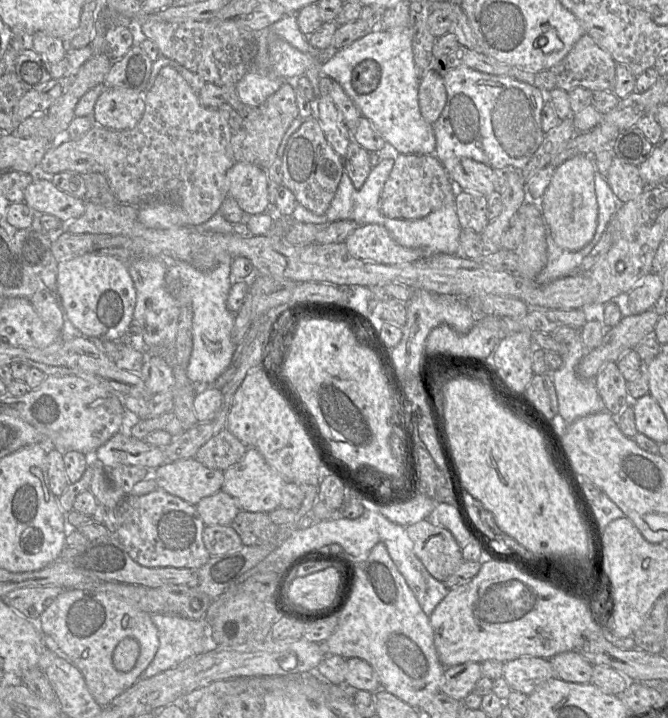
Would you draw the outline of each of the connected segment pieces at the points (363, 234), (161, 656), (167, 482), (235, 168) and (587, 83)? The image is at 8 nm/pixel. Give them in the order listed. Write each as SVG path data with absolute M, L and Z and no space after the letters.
M378 224L359 225L344 243L353 257L380 264L410 263L432 255L399 245L387 229Z
M161 613L151 614L151 619L158 631L159 648L152 662L141 674L140 679L147 679L155 676L178 666L191 657L215 650L219 647L212 639L211 627L207 627L204 620L193 620L181 616Z
M195 457L165 462L150 471L158 489L177 496L192 505L196 505L202 498L220 491L224 481L223 471L204 466Z
M244 162L235 163L226 173L228 196L232 197L247 215L269 210L267 170Z
M584 33L568 54L549 70L556 76L557 88L566 92L576 87L613 91L616 64L609 52Z

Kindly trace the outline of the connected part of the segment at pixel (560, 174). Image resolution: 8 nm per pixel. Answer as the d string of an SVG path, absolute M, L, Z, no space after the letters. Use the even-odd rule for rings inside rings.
M579 154L558 166L540 202L548 232L561 248L579 251L593 239L597 228L598 203L594 181L593 158Z

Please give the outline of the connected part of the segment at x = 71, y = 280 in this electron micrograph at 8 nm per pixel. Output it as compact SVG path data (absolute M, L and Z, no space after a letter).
M88 252L58 262L57 291L66 318L80 335L93 340L112 341L129 331L136 290L127 261Z

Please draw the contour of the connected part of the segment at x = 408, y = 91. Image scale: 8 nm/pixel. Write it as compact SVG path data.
M381 23L362 38L349 46L334 51L320 65L323 76L337 81L347 95L359 108L363 117L370 120L385 142L394 146L404 155L434 155L436 152L436 136L433 125L422 116L419 105L420 81L414 61L412 34L409 27L403 29L382 29Z

